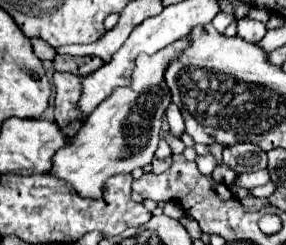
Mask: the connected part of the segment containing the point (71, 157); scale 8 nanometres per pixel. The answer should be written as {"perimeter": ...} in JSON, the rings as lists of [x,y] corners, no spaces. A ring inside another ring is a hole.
{"perimeter":[[[184,36],[152,56],[140,54],[136,58],[130,88],[116,88],[106,100],[102,100],[102,104],[96,106],[72,142],[56,152],[52,174],[70,182],[80,196],[98,198],[102,184],[116,172],[132,172],[134,168],[150,164],[158,148],[162,116],[170,104],[170,90],[164,82],[164,72],[188,46],[190,36]]]}

